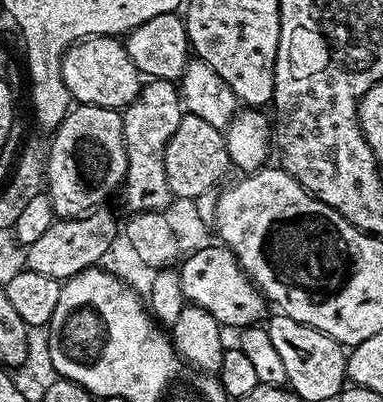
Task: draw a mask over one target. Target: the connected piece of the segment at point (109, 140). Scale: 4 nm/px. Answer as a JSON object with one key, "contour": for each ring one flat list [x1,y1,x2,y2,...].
{"contour":[[75,105,54,128,47,148,47,178,45,194,51,198,51,208,59,219,78,219,86,217,92,211,102,208,111,194,122,188,127,177,127,154,123,136,123,117,116,108,97,105]]}

